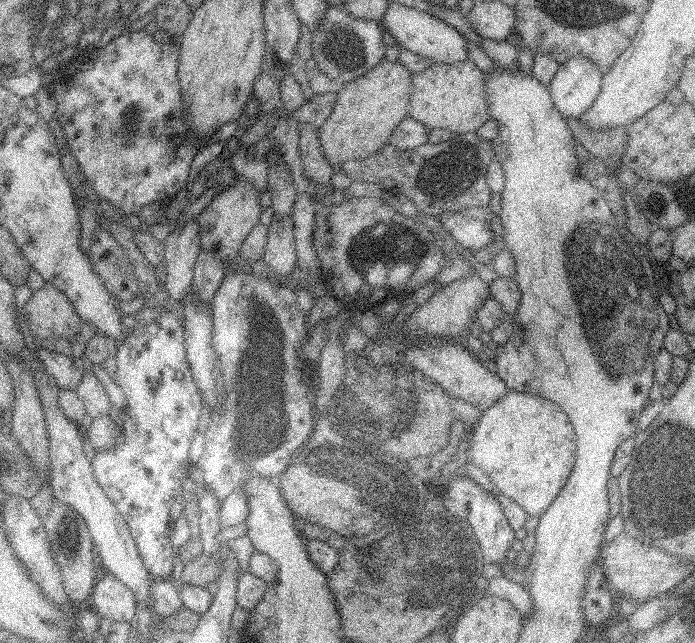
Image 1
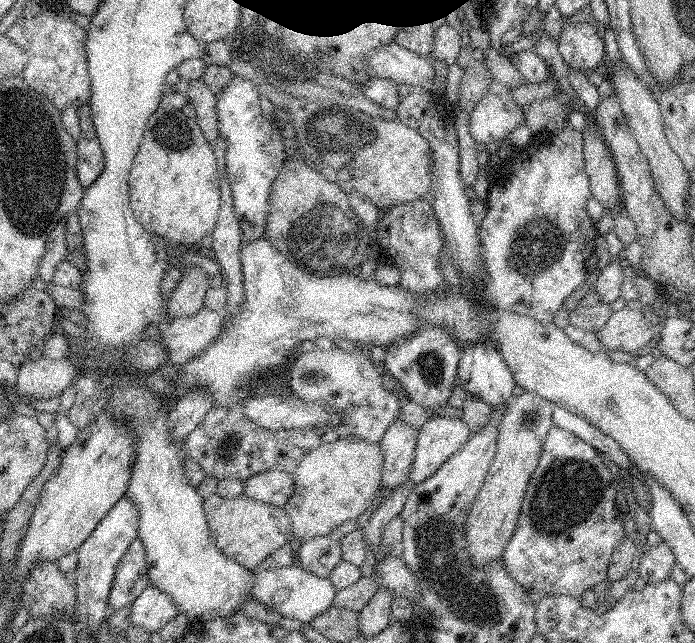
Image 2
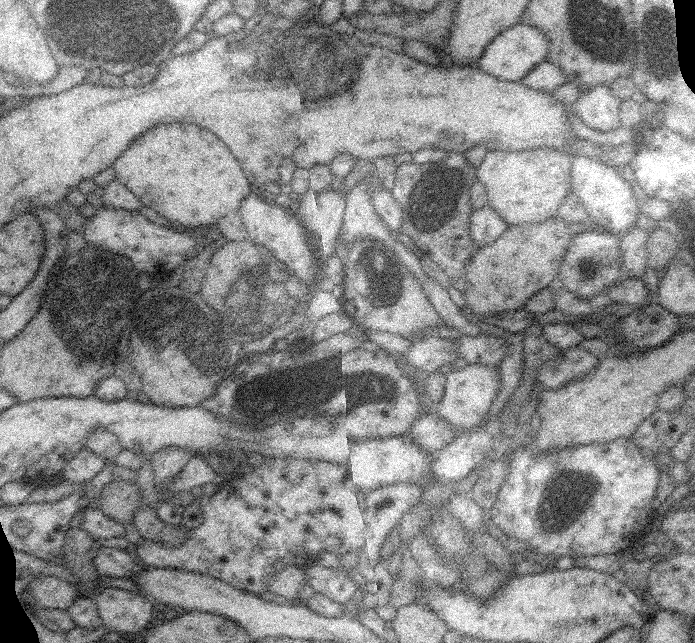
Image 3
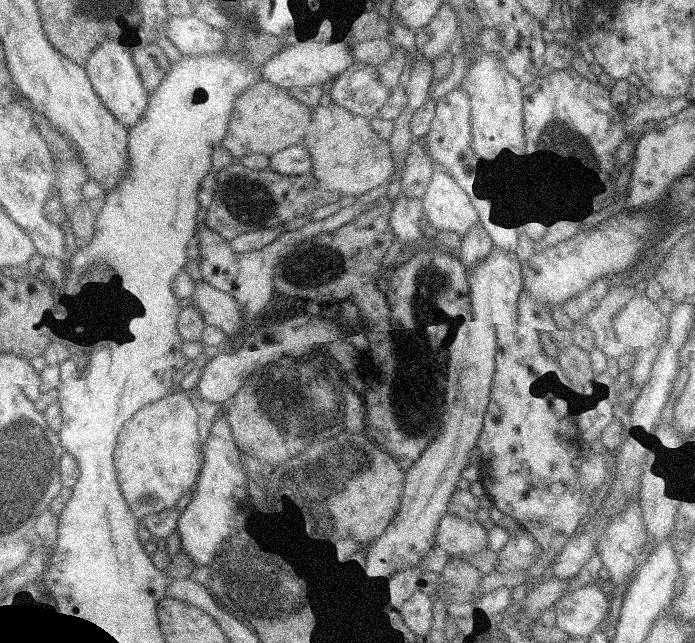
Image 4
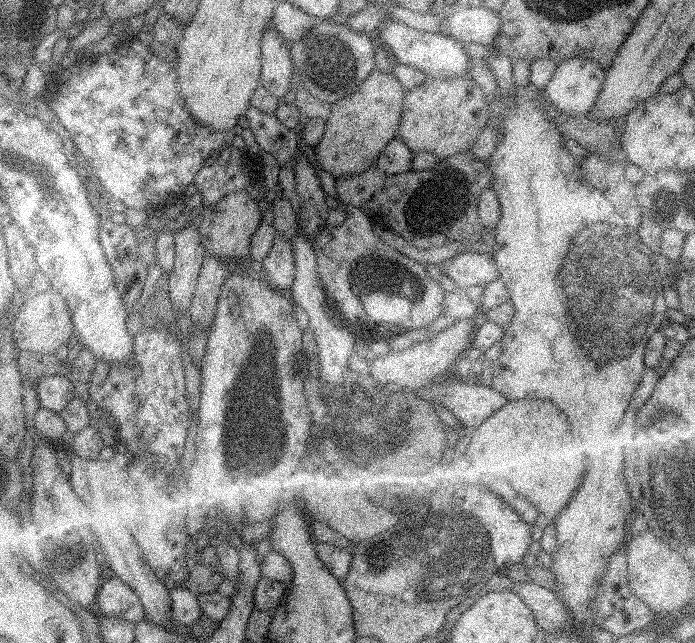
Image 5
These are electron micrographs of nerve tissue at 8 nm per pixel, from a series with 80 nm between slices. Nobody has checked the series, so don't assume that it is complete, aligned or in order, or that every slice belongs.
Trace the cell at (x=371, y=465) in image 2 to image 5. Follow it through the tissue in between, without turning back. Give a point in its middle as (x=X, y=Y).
(x=357, y=128)

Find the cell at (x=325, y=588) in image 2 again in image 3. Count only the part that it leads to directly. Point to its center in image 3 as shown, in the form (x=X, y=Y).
(x=610, y=203)

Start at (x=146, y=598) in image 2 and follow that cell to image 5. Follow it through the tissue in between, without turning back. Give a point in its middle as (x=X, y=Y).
(x=479, y=25)

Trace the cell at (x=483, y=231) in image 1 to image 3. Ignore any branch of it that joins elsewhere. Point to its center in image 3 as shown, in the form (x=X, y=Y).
(x=387, y=208)

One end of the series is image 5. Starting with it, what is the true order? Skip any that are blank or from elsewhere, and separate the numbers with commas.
5, 1, 3, 4, 2

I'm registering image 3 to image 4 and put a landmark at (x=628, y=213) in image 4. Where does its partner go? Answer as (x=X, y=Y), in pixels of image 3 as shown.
(x=519, y=587)

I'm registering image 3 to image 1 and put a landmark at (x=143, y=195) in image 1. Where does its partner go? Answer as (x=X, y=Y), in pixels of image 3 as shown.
(x=505, y=496)

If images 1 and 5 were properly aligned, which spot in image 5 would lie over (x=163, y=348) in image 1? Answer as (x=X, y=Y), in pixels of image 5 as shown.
(x=159, y=357)

